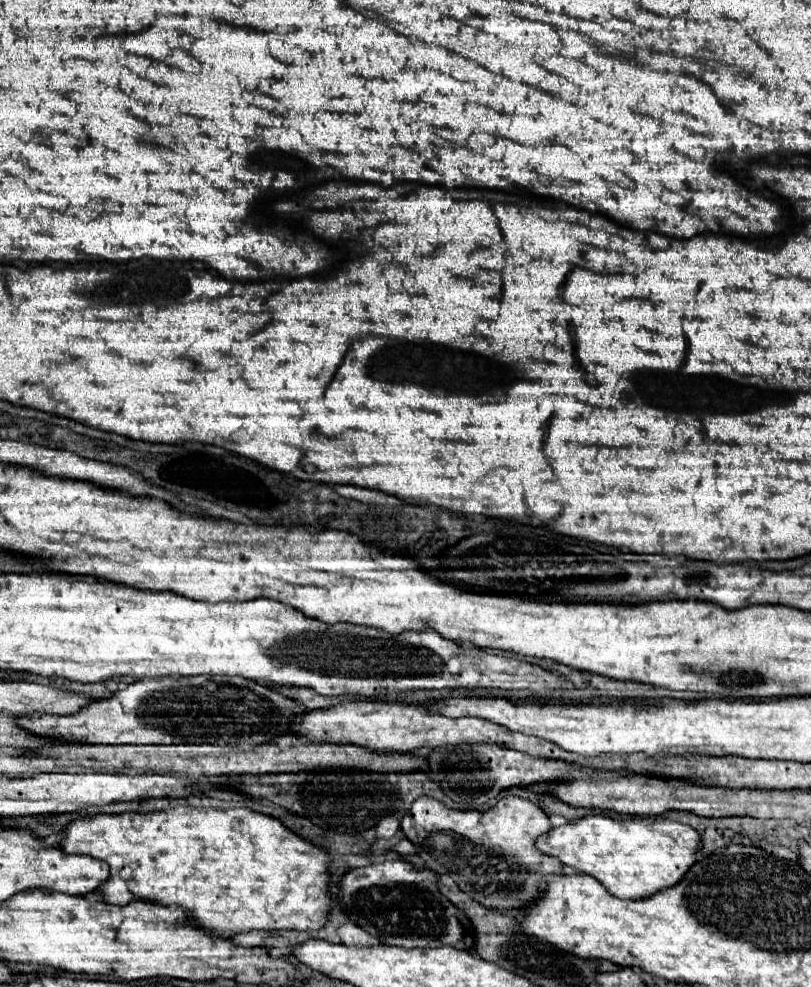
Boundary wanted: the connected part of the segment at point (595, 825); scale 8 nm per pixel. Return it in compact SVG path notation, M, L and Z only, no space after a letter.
M589 815L575 823L553 827L537 837L535 847L577 871L595 877L605 889L619 897L649 897L659 889L671 887L695 863L699 833L691 825L659 817L655 825L643 819L619 821L603 815Z

